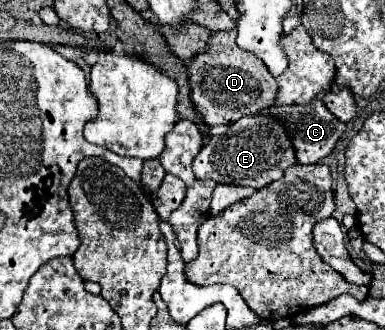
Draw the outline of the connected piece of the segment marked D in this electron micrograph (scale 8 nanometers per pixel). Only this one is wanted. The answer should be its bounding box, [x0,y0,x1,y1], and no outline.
[189,30,275,126]

